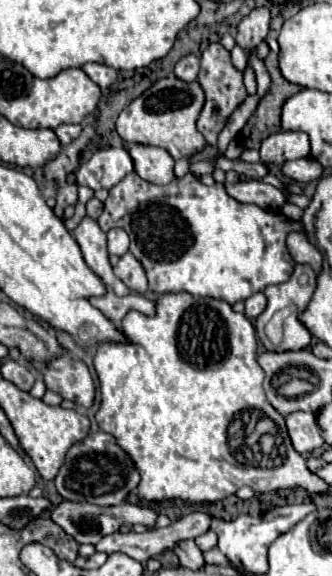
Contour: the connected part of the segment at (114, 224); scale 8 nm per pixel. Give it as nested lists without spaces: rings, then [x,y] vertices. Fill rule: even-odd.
[[[136,172],[128,174],[122,182],[108,190],[104,212],[98,218],[98,226],[106,232],[110,228],[124,228],[132,240],[130,252],[140,260],[146,270],[150,290],[164,292],[190,292],[192,296],[208,296],[234,304],[248,296],[262,292],[270,284],[282,284],[290,278],[296,262],[286,248],[286,236],[290,232],[304,232],[300,220],[290,220],[282,212],[262,210],[254,204],[240,204],[230,198],[222,184],[204,186],[194,174],[174,178],[166,186],[154,186],[144,182]]]

